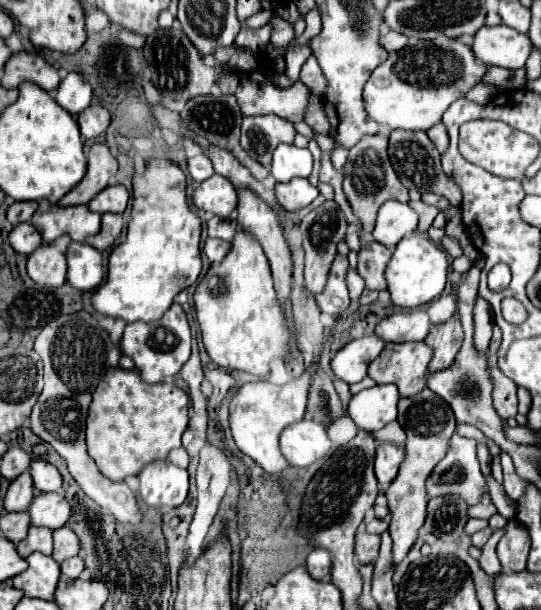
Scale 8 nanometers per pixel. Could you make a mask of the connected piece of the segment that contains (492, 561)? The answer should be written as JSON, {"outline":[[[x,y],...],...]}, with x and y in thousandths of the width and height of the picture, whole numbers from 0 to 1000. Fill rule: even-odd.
{"outline":[[[913,870],[909,880],[902,884],[902,890],[891,897],[891,910],[887,910],[884,923],[887,923],[887,930],[902,943],[921,943],[928,936],[928,926],[924,926],[921,913],[917,913],[917,893],[921,893],[921,887],[924,887],[928,877],[932,877],[932,870]]]}

